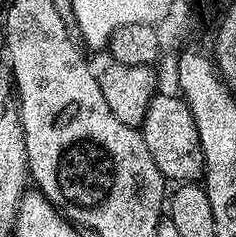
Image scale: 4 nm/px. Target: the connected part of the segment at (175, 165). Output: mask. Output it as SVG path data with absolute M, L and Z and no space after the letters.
M165 91L158 92L156 97L151 99L151 103L147 107L147 115L143 119L143 123L140 127L140 135L142 139L147 143L147 151L151 151L151 159L155 159L155 167L159 167L159 171L164 175L166 182L169 183L193 183L198 180L205 172L205 164L203 163L203 147L199 143L199 131L195 131L195 119L191 115L189 110L189 104L185 102L184 96L176 95L172 97L171 94L165 93Z

